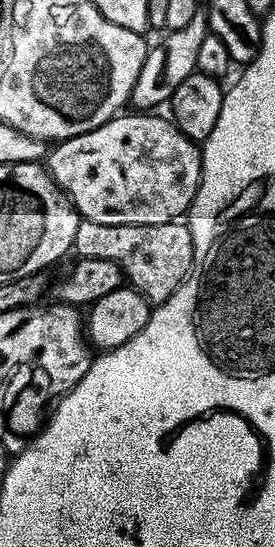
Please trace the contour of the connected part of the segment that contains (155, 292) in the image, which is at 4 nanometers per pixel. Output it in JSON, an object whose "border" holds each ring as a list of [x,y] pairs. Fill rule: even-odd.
{"border":[[[82,220],[72,250],[78,258],[112,260],[122,269],[125,281],[151,304],[168,301],[194,263],[192,232],[182,220],[164,224],[96,224]]]}

